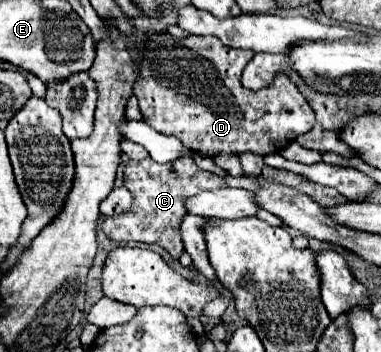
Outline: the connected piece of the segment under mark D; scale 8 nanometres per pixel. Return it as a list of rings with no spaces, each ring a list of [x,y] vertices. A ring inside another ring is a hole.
[[[155,33],[147,41],[147,49],[143,51],[139,63],[139,79],[135,81],[135,97],[139,99],[139,109],[143,111],[145,123],[149,123],[161,135],[177,137],[191,151],[213,157],[213,155],[241,155],[241,153],[257,153],[269,155],[279,153],[299,135],[311,131],[315,125],[315,113],[311,111],[305,97],[291,83],[289,77],[279,75],[275,85],[251,91],[241,85],[241,71],[251,61],[255,53],[247,49],[233,49],[223,45],[215,37],[199,37],[189,35],[185,39],[175,39],[169,33]]]

